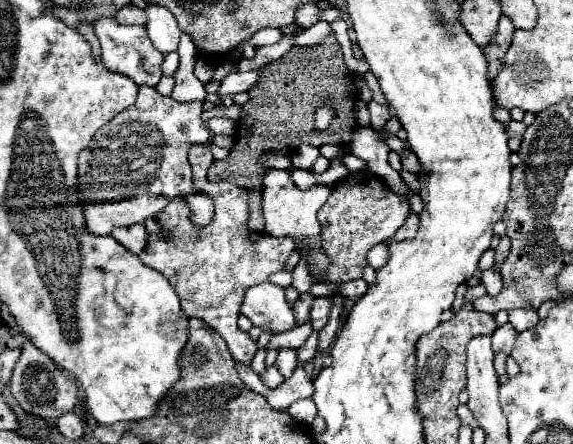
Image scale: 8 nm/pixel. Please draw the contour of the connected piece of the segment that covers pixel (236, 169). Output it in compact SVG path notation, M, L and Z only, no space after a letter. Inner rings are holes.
M334 36L327 39L324 45L311 47L292 47L284 57L272 61L258 71L258 81L250 87L250 101L242 105L236 145L230 155L222 161L214 161L208 169L210 181L230 181L238 187L250 191L250 219L248 229L264 231L262 221L262 177L266 175L266 165L260 159L266 153L294 153L298 145L310 143L314 147L332 143L348 145L356 121L352 115L352 105L358 99L356 81L344 65L344 55ZM320 107L330 107L334 119L326 131L318 131L314 125L314 115Z

